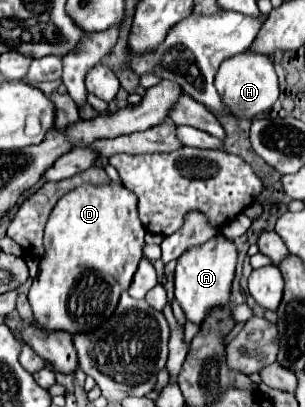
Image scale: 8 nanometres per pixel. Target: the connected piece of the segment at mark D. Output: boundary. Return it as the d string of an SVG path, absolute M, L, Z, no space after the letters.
M122 183L106 185L80 185L62 195L50 213L44 233L44 257L40 259L38 275L30 287L28 301L34 311L34 321L44 329L62 329L68 333L88 333L108 319L120 299L120 293L128 289L138 261L142 259L146 229L138 219L138 199Z

